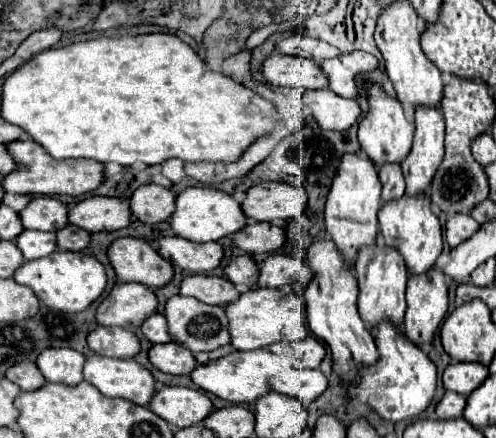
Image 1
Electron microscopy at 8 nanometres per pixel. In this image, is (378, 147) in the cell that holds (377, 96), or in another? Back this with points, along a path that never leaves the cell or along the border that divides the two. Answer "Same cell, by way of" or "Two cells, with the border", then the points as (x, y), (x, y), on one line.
Same cell, by way of (379, 122)

